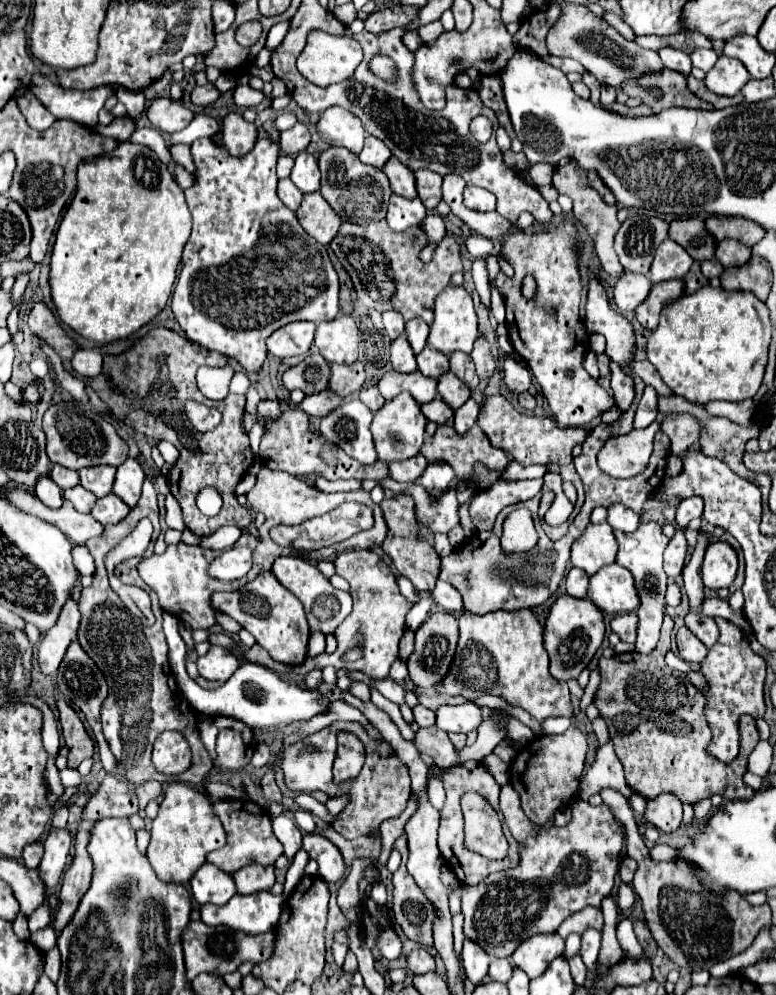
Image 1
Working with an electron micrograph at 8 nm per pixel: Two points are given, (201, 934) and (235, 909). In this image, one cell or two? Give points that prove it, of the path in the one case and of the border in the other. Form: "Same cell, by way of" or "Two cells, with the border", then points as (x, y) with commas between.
Two cells, with the border (201, 920), (208, 926), (224, 925), (234, 930), (242, 930), (243, 933), (248, 934), (263, 934), (268, 930), (276, 928)

